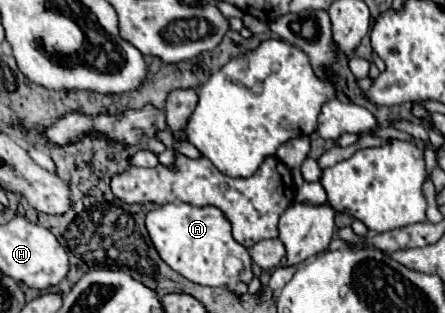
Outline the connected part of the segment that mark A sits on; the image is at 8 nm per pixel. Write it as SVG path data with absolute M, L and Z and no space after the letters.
M164 204L146 214L146 228L150 240L160 254L160 258L178 274L186 276L190 282L202 286L226 286L236 280L250 284L252 280L252 258L248 248L234 242L230 232L230 222L218 208L206 206L196 208L190 204Z

